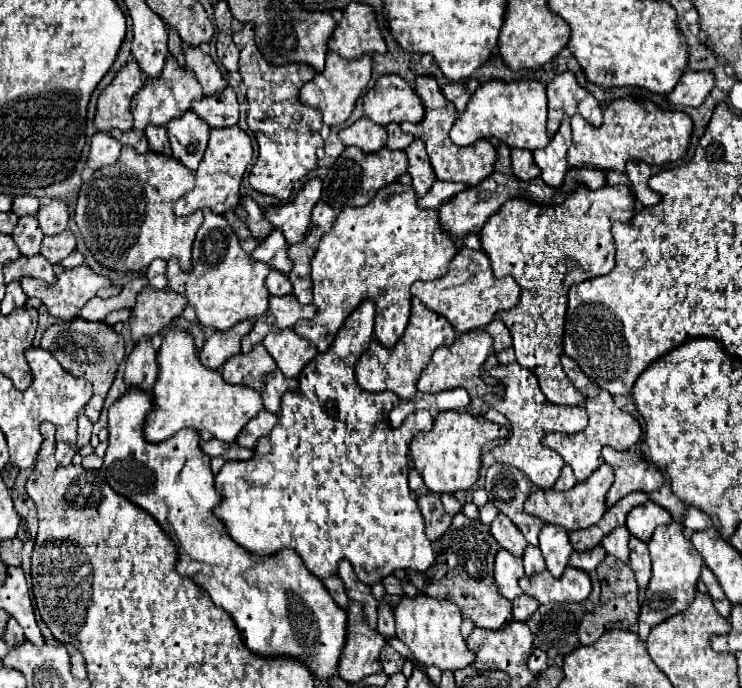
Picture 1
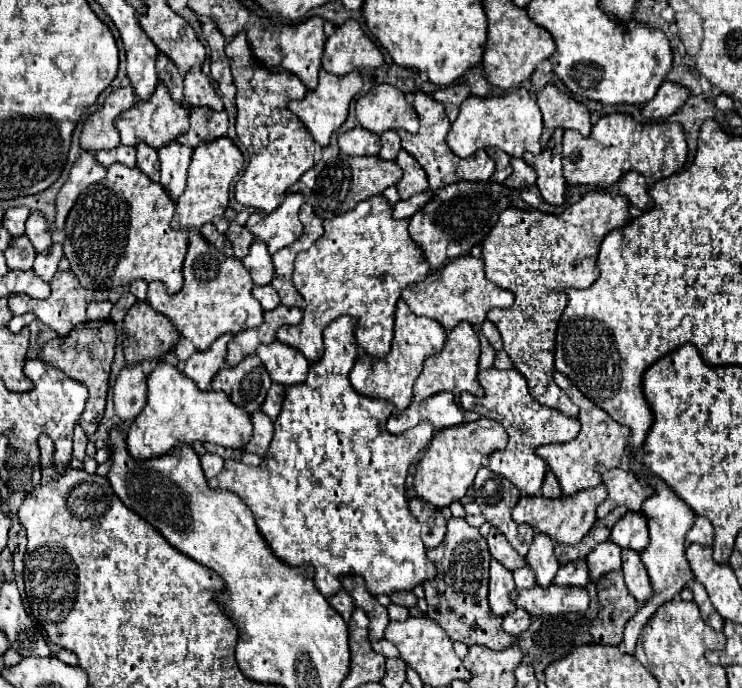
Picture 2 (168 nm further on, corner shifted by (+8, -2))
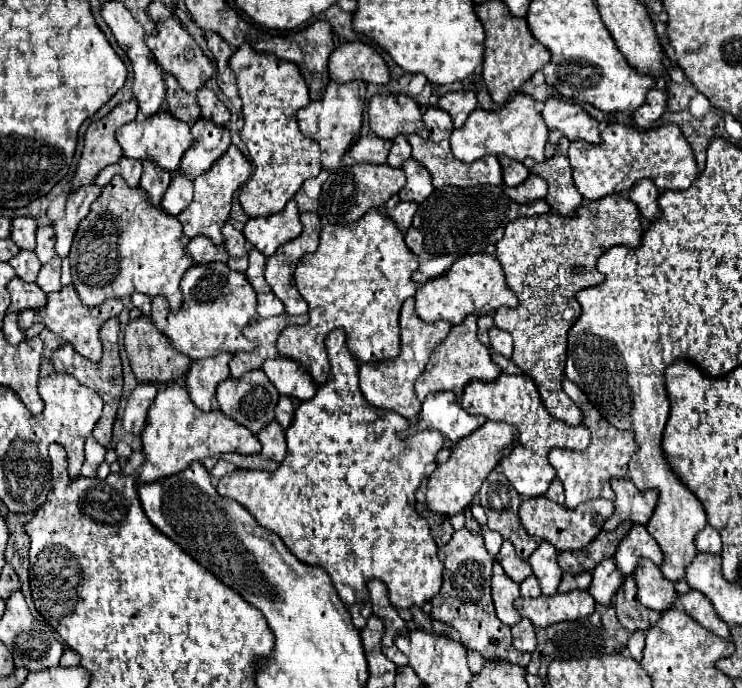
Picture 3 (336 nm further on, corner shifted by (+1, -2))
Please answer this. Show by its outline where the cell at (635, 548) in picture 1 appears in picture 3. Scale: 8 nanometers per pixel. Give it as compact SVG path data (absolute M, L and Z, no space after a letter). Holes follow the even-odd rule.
M639 560L633 576L639 588L639 602L645 608L661 614L675 604L677 592L673 584L663 576L659 566L651 564L651 560Z

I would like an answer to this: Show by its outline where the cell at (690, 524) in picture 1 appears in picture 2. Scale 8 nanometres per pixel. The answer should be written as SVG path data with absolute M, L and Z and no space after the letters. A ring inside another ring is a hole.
M696 516L692 528L686 534L686 542L698 542L698 544L708 544L710 546L712 536L714 536L712 524L704 516Z

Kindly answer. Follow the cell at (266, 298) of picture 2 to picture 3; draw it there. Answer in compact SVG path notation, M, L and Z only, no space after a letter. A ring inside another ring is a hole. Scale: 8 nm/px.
M273 292L259 294L259 298L257 298L257 316L269 318L269 316L279 316L279 314L283 314L283 304L277 300L277 296Z

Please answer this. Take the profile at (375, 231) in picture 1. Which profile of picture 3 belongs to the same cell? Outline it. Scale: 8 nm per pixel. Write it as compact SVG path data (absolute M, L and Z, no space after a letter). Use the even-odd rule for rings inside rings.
M371 210L355 224L325 226L319 236L319 248L311 256L313 258L303 258L293 274L299 294L309 304L309 324L287 326L281 332L277 340L279 356L303 364L303 368L307 368L317 386L325 384L329 376L325 336L335 328L341 328L347 334L347 348L353 358L357 358L357 362L381 362L399 356L399 310L407 298L415 296L417 284L411 280L411 274L415 272L415 266L419 262L417 256L411 254L411 250L405 246L403 234L393 228L393 222L387 216L379 214L379 210Z

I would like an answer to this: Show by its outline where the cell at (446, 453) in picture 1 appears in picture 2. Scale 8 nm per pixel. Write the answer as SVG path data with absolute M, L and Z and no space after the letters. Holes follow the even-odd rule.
M480 418L476 422L458 424L456 428L438 430L416 466L414 488L418 498L434 504L436 508L444 508L450 506L450 502L460 500L474 482L474 476L482 466L482 462L486 460L486 456L494 450L504 448L506 442L508 434L504 426L490 418Z

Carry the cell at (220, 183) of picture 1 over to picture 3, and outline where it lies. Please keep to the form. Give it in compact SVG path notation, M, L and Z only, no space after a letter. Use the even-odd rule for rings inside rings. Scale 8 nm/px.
M229 146L229 152L223 154L221 160L217 160L217 164L213 164L213 168L209 168L203 176L199 176L199 180L195 180L195 198L189 204L189 208L185 208L177 218L183 224L183 234L187 238L195 238L195 236L207 236L213 244L221 246L223 244L223 234L221 228L229 218L231 212L231 196L233 192L247 182L247 178L251 176L253 168L249 164L249 160L239 152L237 146Z

